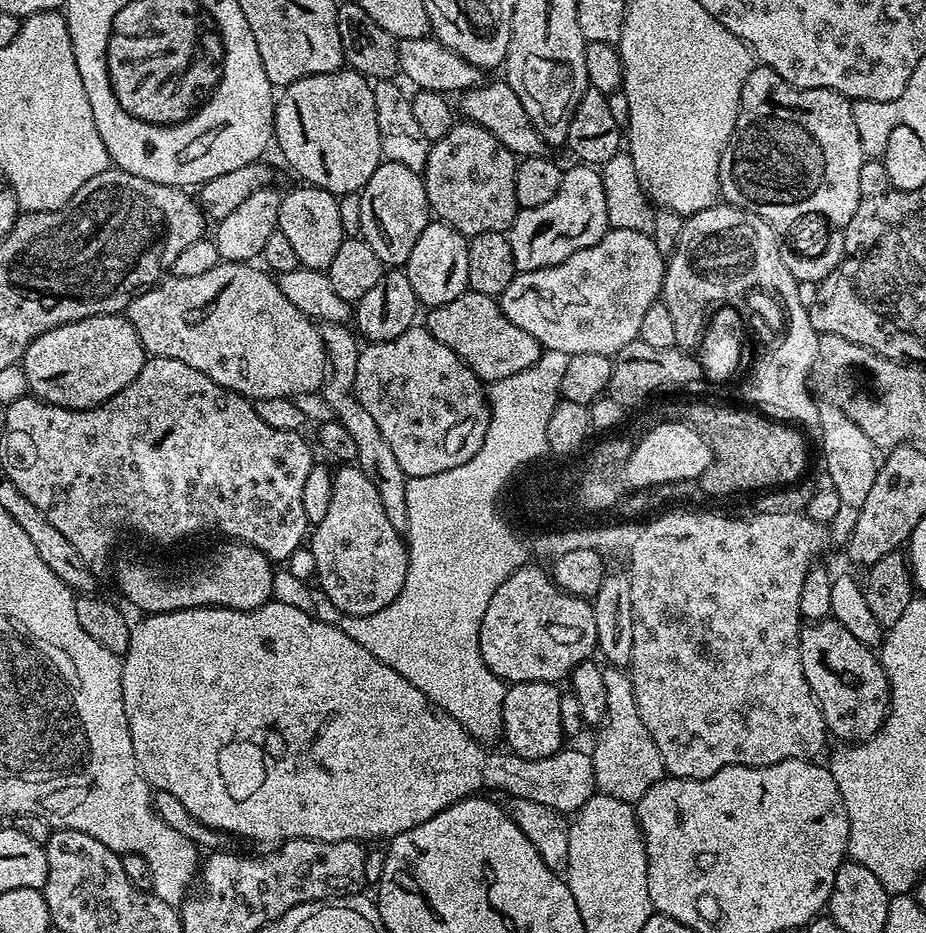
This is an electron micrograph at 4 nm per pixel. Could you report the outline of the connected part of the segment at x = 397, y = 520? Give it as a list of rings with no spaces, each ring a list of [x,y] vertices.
[[[324,324],[320,328],[320,333],[328,351],[330,365],[330,371],[322,389],[326,402],[330,402],[330,408],[336,414],[336,421],[342,426],[346,426],[346,430],[350,430],[354,443],[358,445],[355,463],[366,474],[366,478],[370,478],[370,482],[374,482],[374,486],[378,490],[378,498],[382,498],[382,510],[386,510],[386,518],[390,518],[394,527],[401,530],[407,529],[406,486],[409,477],[404,475],[394,451],[390,450],[389,443],[382,436],[381,430],[378,430],[377,423],[374,422],[369,411],[359,404],[354,393],[355,371],[358,367],[361,349],[361,345],[356,344],[357,333],[348,324]]]

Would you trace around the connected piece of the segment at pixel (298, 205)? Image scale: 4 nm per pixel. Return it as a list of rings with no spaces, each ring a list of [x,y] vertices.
[[[299,186],[293,192],[284,192],[280,197],[278,210],[278,231],[286,234],[294,254],[298,254],[301,268],[319,268],[327,270],[338,254],[338,246],[346,239],[342,230],[342,218],[338,214],[339,199],[331,192],[311,186]]]

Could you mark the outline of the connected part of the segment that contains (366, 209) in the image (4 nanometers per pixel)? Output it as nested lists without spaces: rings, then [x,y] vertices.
[[[384,160],[378,170],[370,174],[370,182],[366,182],[358,195],[362,206],[360,236],[370,246],[370,250],[378,254],[383,264],[402,266],[410,258],[410,250],[414,250],[418,234],[422,234],[422,230],[426,230],[430,223],[423,175],[410,170],[410,166]]]

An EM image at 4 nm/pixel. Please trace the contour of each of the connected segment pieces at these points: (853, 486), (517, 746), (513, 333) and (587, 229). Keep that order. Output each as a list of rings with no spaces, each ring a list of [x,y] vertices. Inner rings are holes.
[[[821,403],[820,444],[824,447],[824,468],[828,471],[827,483],[834,490],[838,490],[838,514],[834,514],[830,525],[830,540],[840,546],[847,545],[850,534],[854,530],[854,522],[858,522],[858,514],[862,511],[866,497],[870,495],[870,489],[874,486],[874,478],[878,467],[878,450],[866,438],[861,427],[842,414],[838,406]]]
[[[518,682],[508,684],[504,689],[502,702],[503,743],[508,743],[507,751],[527,760],[550,758],[550,754],[565,747],[566,737],[562,730],[561,689],[546,682]]]
[[[469,290],[454,298],[454,302],[446,302],[427,314],[428,332],[434,334],[442,346],[450,346],[450,350],[454,350],[454,354],[458,354],[458,358],[468,365],[469,370],[484,382],[510,378],[510,374],[518,374],[538,362],[541,344],[533,335],[514,326],[506,318],[497,297]]]
[[[583,162],[575,166],[577,168],[569,167],[565,171],[562,186],[558,186],[558,194],[554,194],[550,202],[517,211],[506,233],[510,250],[514,250],[517,273],[542,270],[565,262],[576,251],[594,246],[609,232],[606,191],[601,173]]]

